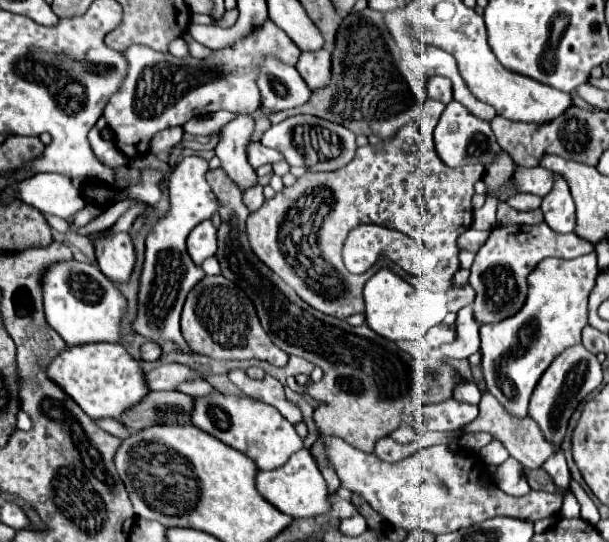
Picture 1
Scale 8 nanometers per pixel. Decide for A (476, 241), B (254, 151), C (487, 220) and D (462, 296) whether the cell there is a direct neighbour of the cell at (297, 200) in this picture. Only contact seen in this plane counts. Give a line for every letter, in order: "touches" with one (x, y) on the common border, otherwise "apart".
A: touches (459, 237)
B: apart
C: touches (471, 218)
D: touches (446, 293)

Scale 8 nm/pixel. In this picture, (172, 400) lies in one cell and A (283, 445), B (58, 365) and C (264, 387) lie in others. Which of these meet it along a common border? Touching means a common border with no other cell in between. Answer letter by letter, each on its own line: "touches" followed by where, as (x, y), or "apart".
A: touches (191, 410)
B: touches (132, 405)
C: apart

